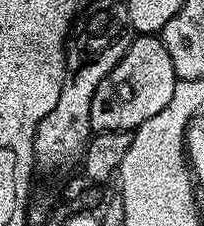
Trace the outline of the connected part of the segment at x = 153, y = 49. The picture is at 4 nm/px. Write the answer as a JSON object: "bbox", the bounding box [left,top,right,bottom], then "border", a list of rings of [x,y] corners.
{"bbox":[91,36,179,133],"border":[[[135,36],[124,59],[120,59],[120,63],[116,63],[116,67],[104,75],[100,87],[96,87],[96,95],[92,95],[91,130],[94,133],[107,133],[137,129],[168,105],[179,80],[161,36]]]}

